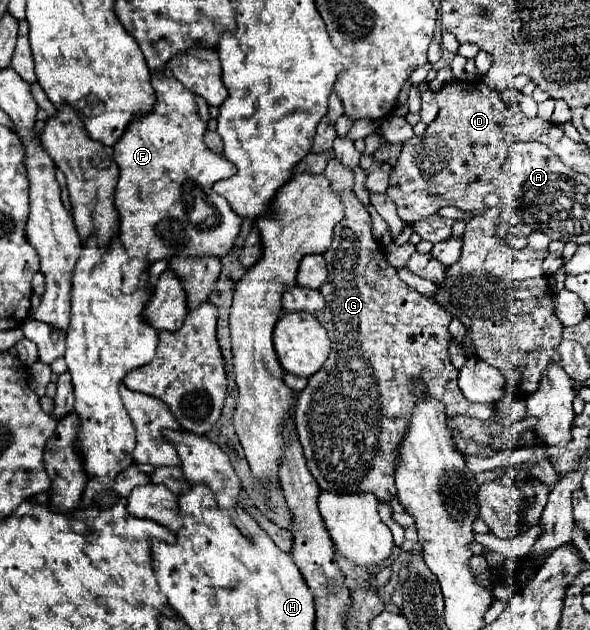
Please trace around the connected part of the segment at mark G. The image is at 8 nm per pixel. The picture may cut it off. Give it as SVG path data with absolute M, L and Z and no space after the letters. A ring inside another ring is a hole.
M332 159L324 175L330 179L332 189L342 197L342 203L346 207L346 217L334 229L332 245L324 253L330 277L320 289L326 299L326 307L316 313L316 319L328 331L332 351L322 369L308 379L306 389L298 393L294 405L294 421L308 461L308 469L318 481L320 489L332 493L374 493L378 499L390 501L396 497L394 449L398 449L398 441L402 439L402 433L406 433L406 425L410 423L410 413L414 409L414 393L408 391L412 379L420 377L426 381L428 395L446 403L448 417L462 413L468 417L486 419L490 413L494 413L494 405L478 405L462 397L462 391L456 383L458 371L452 365L448 353L448 325L452 317L446 313L446 309L438 309L438 305L434 305L434 299L408 287L396 275L396 269L386 261L382 245L372 237L372 219L352 191L354 173L340 161ZM338 335L342 335L342 343L338 343Z

